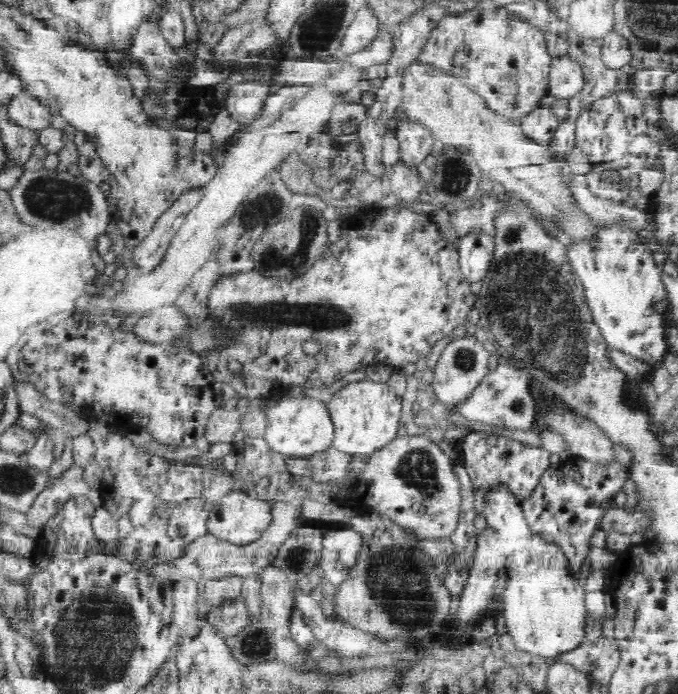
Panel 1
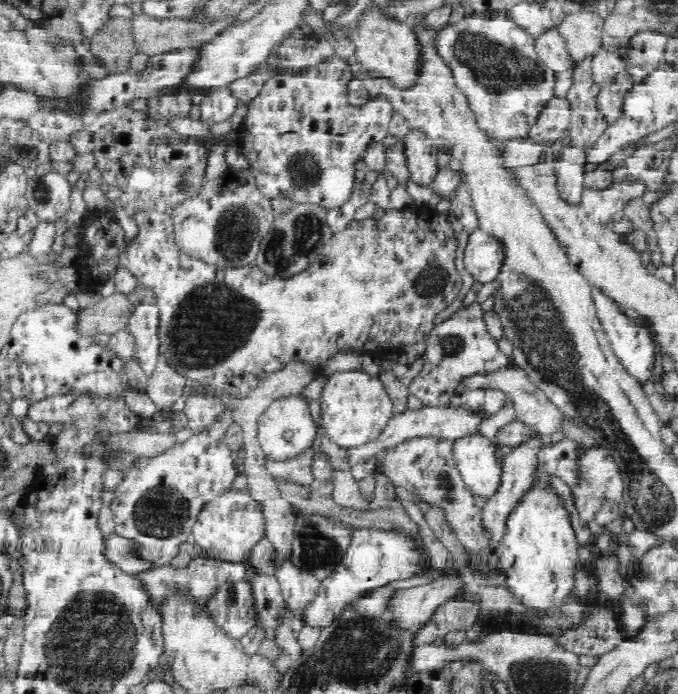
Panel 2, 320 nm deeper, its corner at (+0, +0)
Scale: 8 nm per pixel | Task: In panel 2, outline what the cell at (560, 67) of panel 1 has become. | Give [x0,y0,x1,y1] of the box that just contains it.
[536,28,576,73]

